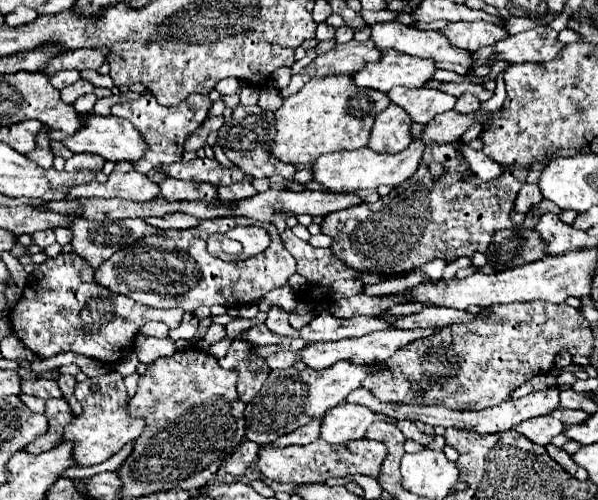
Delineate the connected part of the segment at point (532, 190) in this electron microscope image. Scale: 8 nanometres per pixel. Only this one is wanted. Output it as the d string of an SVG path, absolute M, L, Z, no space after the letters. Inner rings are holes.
M525 183L515 199L515 211L517 213L529 213L533 205L537 205L543 199L543 195L539 195L539 187L537 185L529 185Z

